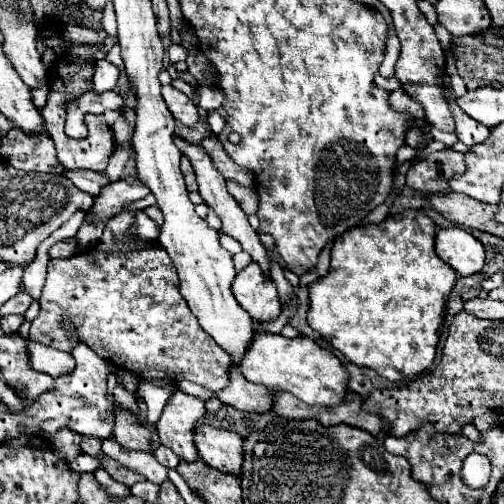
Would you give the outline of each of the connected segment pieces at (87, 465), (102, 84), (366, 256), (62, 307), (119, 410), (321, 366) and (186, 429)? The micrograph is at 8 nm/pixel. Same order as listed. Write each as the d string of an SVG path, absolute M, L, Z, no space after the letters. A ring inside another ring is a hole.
M81 453L75 461L69 463L69 467L71 467L73 471L77 471L77 473L87 473L87 471L95 471L95 469L99 469L101 465L99 465L99 461L97 461L95 457Z
M97 61L93 67L93 93L105 93L117 87L119 69L107 61Z
M403 211L381 223L353 227L333 241L329 273L309 285L307 321L351 363L373 369L387 381L411 379L423 373L435 359L445 301L457 275L449 265L463 277L473 275L485 265L485 249L481 241L459 227L441 229L435 237L435 223L423 211Z
M121 211L119 215L111 217L105 231L103 231L103 239L99 243L95 243L93 247L87 249L87 253L77 253L69 259L51 259L49 261L49 267L47 267L47 281L43 285L43 293L41 293L41 313L39 317L35 317L31 321L31 331L29 331L29 339L31 341L37 341L37 343L43 343L47 347L53 347L53 349L59 349L59 351L67 351L71 353L73 347L81 341L81 343L87 343L89 349L93 349L101 359L109 361L115 369L123 369L123 371L129 371L133 375L137 375L139 379L167 379L167 381L181 381L181 379L187 379L187 381L193 381L213 393L225 389L231 381L229 381L229 369L235 367L231 355L221 349L213 337L209 333L203 331L203 327L199 325L197 317L191 313L191 309L187 307L187 301L183 299L183 295L179 293L179 277L177 277L177 271L175 271L175 265L171 263L171 257L165 253L165 249L157 243L157 241L147 241L147 239L139 239L137 235L131 235L127 231L133 229L133 221L135 221L135 211ZM63 321L69 321L73 325L73 331L67 331L63 327Z
M115 407L113 437L127 449L151 451L151 435L149 435L149 431L137 421L137 417L131 411L127 411L123 407Z
M255 329L253 339L237 367L249 383L263 385L271 389L271 393L287 391L307 405L337 405L343 399L343 393L347 393L349 373L341 361L331 351L321 349L313 339L303 335L291 339L279 333Z
M175 391L167 401L159 421L155 423L157 435L163 445L171 447L185 461L197 459L197 449L193 445L195 423L205 415L205 405L201 399L191 397L183 391Z

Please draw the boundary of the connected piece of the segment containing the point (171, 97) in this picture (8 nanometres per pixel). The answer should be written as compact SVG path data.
M163 85L163 99L177 121L181 121L183 125L197 123L199 119L197 105L193 105L193 101L183 91L175 89L173 85Z

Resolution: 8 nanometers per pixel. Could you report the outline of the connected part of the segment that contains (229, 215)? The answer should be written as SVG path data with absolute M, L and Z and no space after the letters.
M173 137L173 141L175 141L175 145L179 147L179 151L191 161L191 165L193 165L193 169L195 169L195 175L197 175L197 185L199 185L199 193L201 193L201 197L205 199L205 203L209 205L209 207L213 207L215 209L215 213L221 217L221 221L223 221L223 225L221 225L221 231L223 233L227 233L227 235L231 235L231 237L235 237L241 245L243 245L243 251L247 251L247 253L251 253L251 257L253 257L253 261L257 261L259 265L263 265L263 271L265 273L269 273L269 259L267 259L267 251L265 251L265 247L261 245L261 241L259 241L259 235L257 235L257 231L249 225L249 221L247 221L247 215L245 215L245 211L239 207L239 203L229 195L229 191L227 191L227 187L225 187L225 179L223 179L223 175L219 173L219 169L213 165L213 161L211 161L211 157L207 155L207 151L201 147L201 145L195 145L195 143L189 143L189 141L185 141L185 139L181 139L181 137Z

